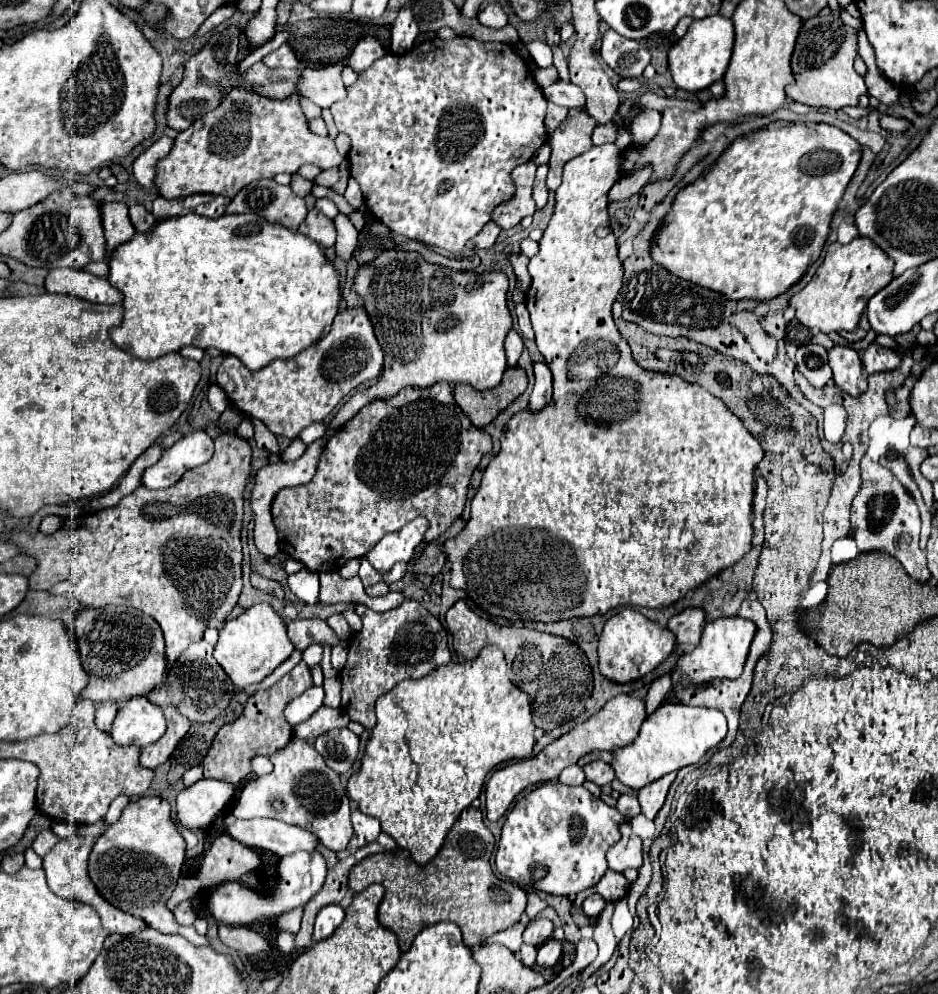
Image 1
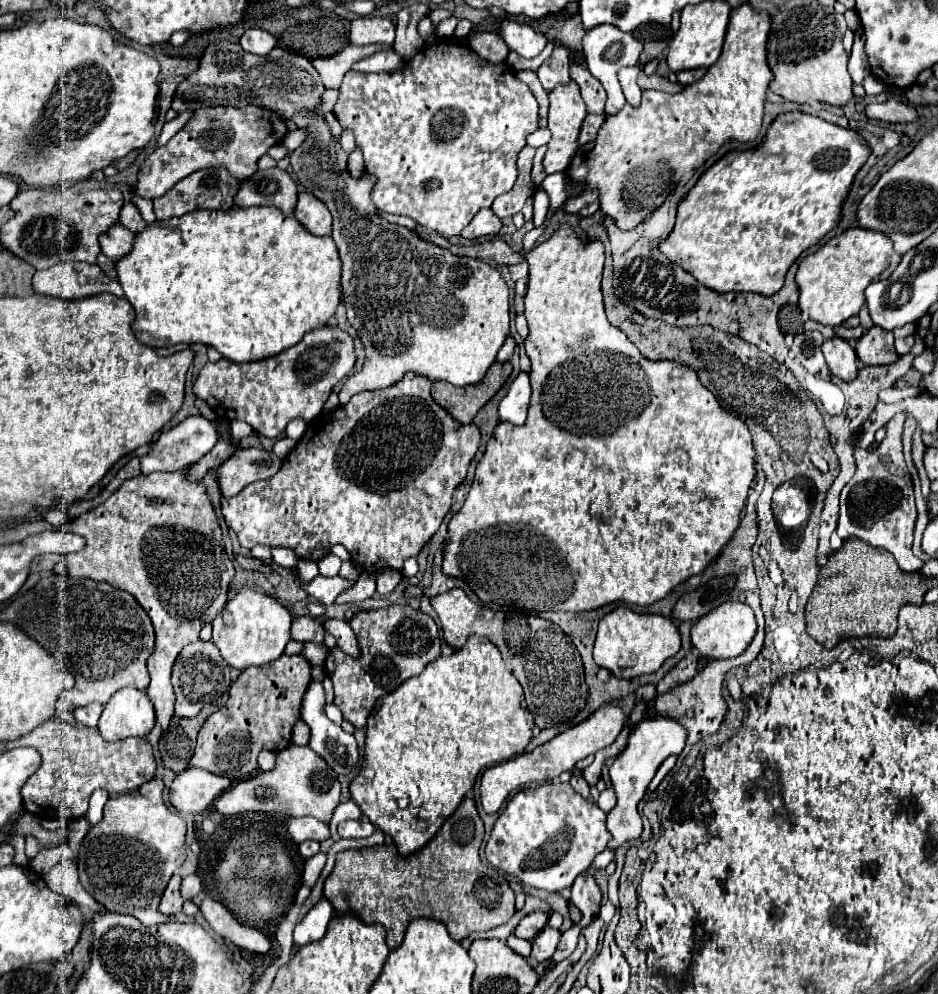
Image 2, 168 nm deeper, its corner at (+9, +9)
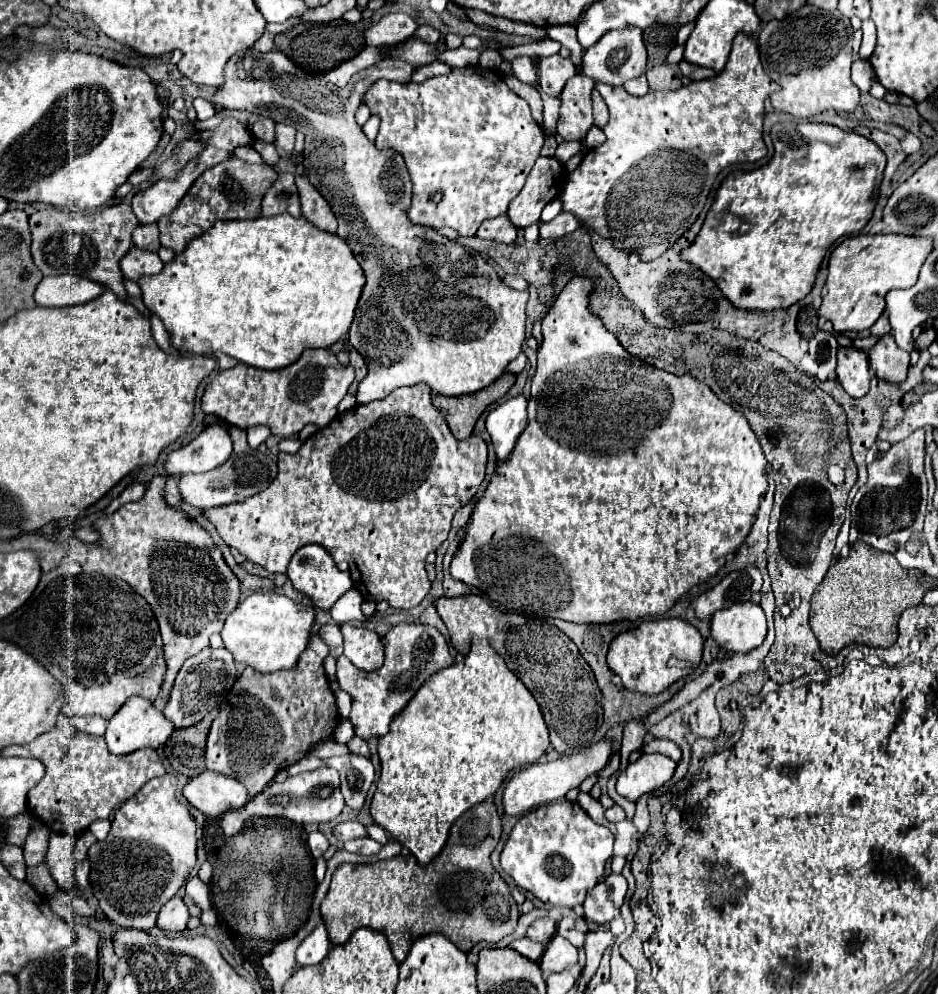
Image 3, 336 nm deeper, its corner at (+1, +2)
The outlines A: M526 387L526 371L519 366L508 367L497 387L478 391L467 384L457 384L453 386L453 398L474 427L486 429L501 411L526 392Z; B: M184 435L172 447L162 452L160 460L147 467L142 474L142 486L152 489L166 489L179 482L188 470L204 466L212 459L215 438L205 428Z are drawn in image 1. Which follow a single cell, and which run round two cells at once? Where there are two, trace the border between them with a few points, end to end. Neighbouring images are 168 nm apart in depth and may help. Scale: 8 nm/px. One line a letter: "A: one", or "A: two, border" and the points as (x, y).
A: one
B: one

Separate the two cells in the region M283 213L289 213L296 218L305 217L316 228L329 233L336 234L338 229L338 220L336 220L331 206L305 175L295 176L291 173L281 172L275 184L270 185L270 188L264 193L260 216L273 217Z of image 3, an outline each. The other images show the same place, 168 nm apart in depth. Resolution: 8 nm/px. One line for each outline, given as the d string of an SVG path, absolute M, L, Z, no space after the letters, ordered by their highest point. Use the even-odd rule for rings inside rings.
M281 172L275 184L270 185L264 193L260 216L273 217L283 213L289 213L296 218L302 217L295 175L287 172Z
M296 175L295 181L299 192L302 217L305 217L316 228L336 234L338 220L336 220L331 206L323 194L315 188L315 185L305 175Z

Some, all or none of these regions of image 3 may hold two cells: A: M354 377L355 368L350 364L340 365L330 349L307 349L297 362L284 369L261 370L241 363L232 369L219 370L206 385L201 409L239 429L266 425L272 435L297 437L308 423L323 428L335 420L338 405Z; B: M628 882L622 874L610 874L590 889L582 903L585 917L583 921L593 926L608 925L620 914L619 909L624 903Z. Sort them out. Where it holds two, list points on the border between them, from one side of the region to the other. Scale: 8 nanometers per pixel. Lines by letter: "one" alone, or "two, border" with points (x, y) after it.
A: one
B: one

